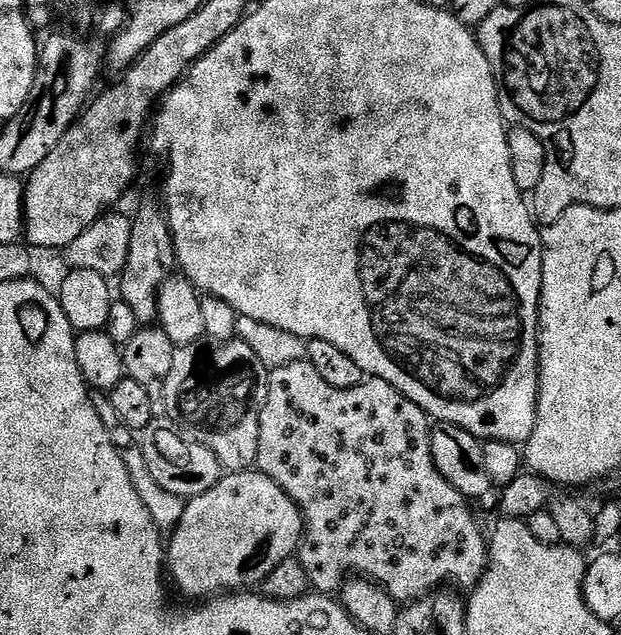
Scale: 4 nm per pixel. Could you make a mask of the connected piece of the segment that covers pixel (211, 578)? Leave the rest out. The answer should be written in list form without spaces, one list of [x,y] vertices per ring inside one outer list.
[[[257,470],[232,472],[223,475],[212,490],[186,500],[184,518],[180,518],[168,536],[165,571],[173,587],[175,584],[190,602],[205,602],[223,594],[254,590],[276,570],[276,566],[280,566],[280,562],[297,553],[303,535],[302,512],[279,484]]]

